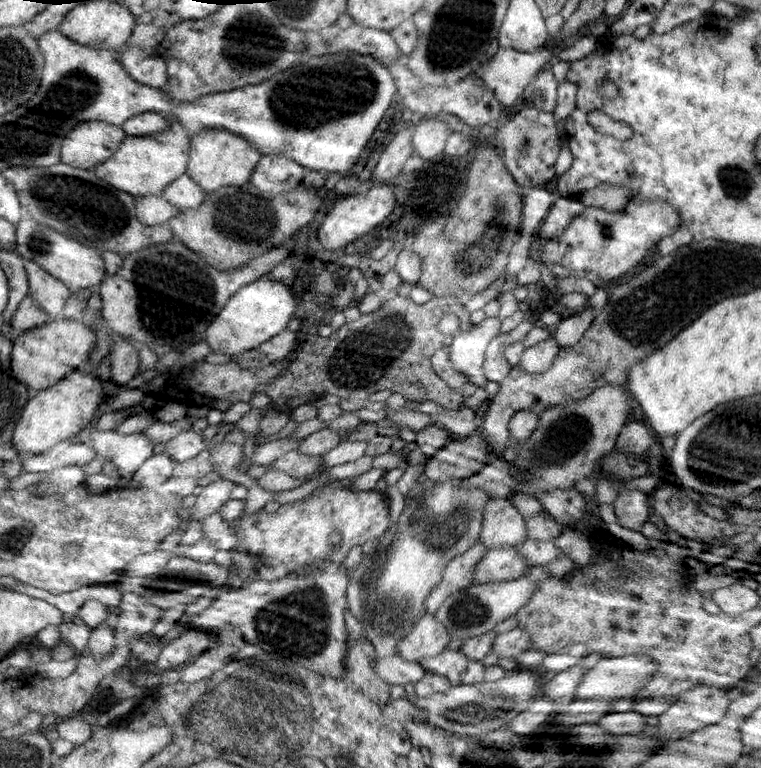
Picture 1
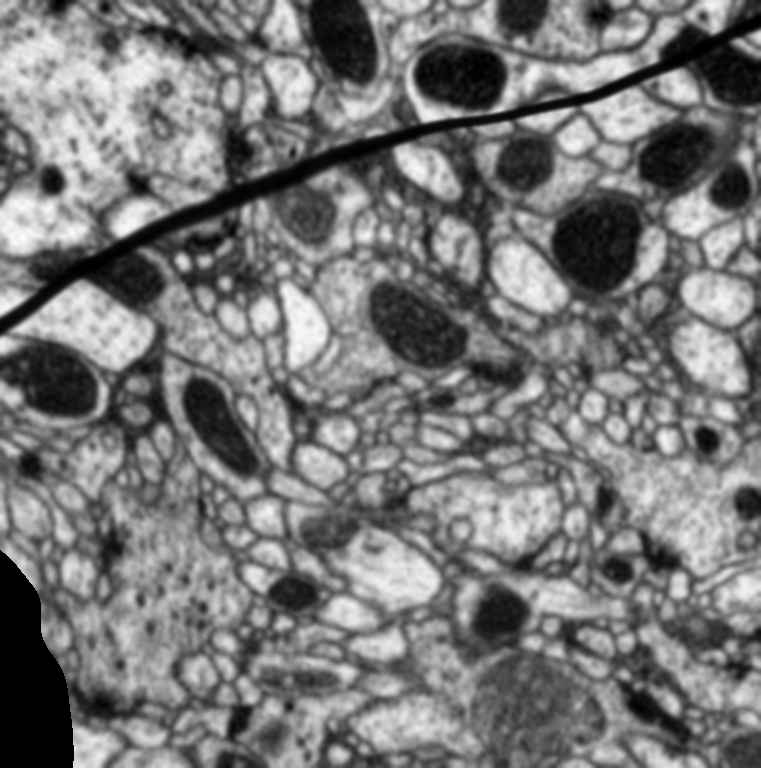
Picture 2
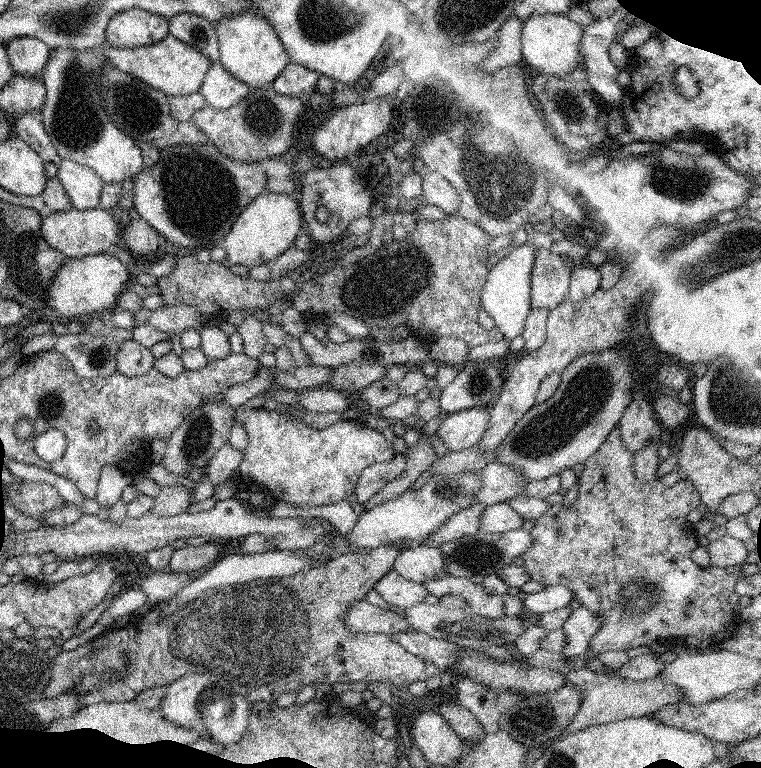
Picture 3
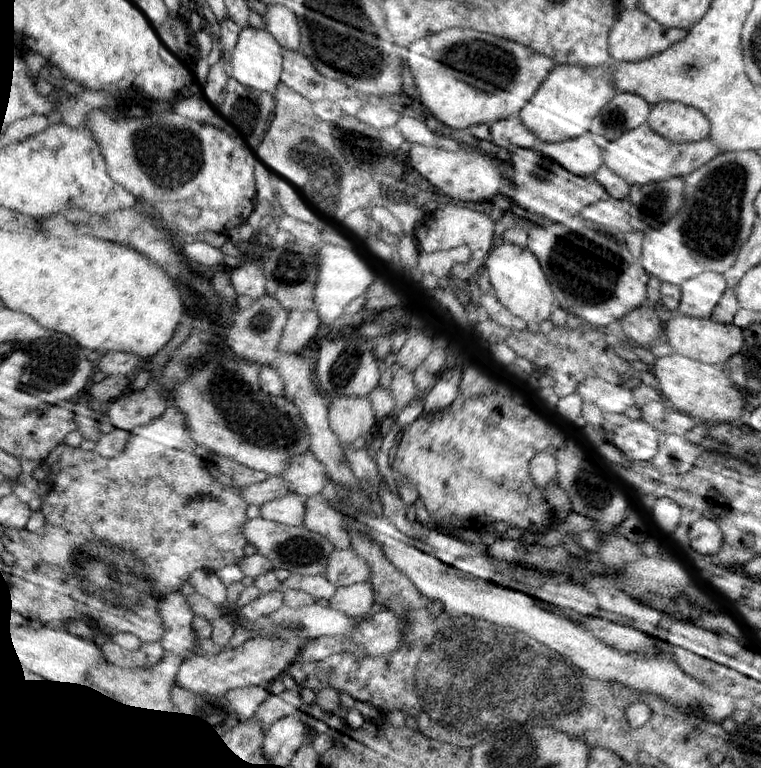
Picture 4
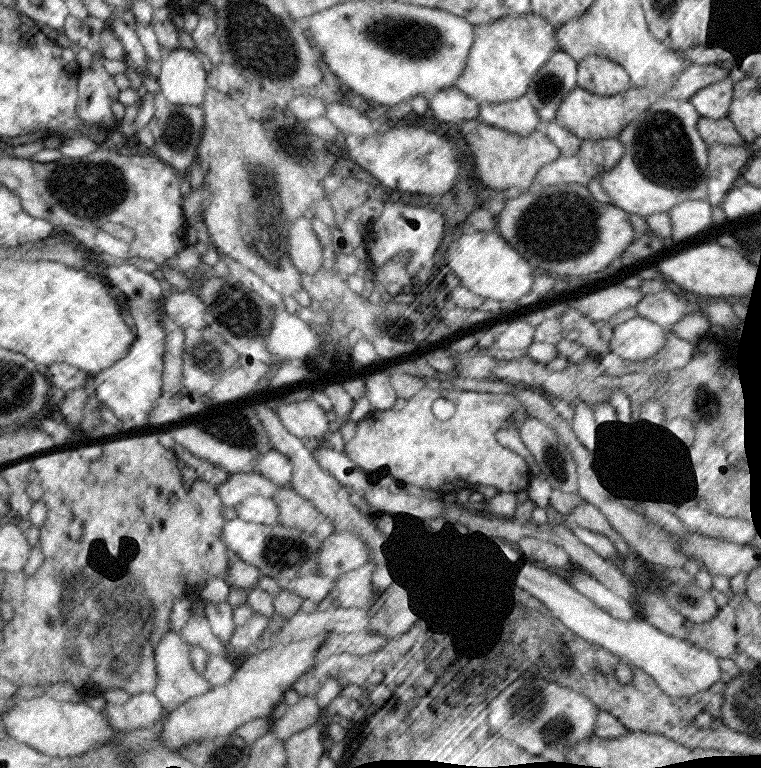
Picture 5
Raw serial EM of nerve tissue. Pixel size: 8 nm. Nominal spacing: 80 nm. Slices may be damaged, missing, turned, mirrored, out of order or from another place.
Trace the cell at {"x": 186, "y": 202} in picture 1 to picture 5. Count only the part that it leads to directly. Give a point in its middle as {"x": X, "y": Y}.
{"x": 518, "y": 116}

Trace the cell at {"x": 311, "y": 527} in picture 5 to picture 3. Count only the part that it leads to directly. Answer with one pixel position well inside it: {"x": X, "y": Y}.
{"x": 463, "y": 523}

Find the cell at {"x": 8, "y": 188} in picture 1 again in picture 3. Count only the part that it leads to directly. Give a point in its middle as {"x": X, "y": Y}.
{"x": 27, "y": 56}

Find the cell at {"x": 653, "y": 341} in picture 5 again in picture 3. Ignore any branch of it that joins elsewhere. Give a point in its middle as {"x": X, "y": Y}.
{"x": 132, "y": 359}

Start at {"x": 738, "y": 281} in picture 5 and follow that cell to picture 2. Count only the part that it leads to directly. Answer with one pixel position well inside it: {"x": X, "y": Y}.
{"x": 717, "y": 362}

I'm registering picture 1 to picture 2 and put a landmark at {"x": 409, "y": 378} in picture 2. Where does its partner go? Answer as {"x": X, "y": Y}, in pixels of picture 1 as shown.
{"x": 372, "y": 394}

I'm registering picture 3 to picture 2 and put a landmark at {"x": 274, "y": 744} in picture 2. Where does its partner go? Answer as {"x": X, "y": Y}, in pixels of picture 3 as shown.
{"x": 509, "y": 691}

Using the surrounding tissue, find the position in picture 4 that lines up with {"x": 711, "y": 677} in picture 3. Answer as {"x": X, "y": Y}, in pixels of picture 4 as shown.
{"x": 39, "y": 652}

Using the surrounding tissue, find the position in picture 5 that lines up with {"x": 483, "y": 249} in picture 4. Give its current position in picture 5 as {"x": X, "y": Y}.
{"x": 434, "y": 244}

